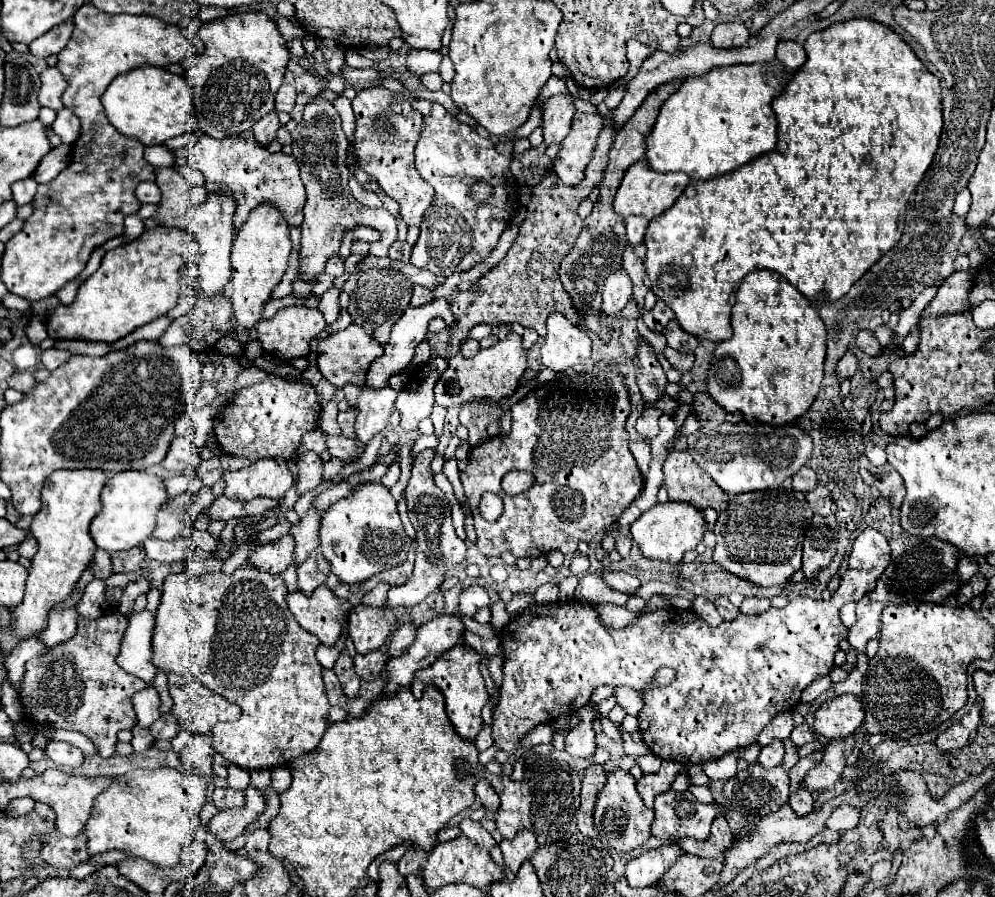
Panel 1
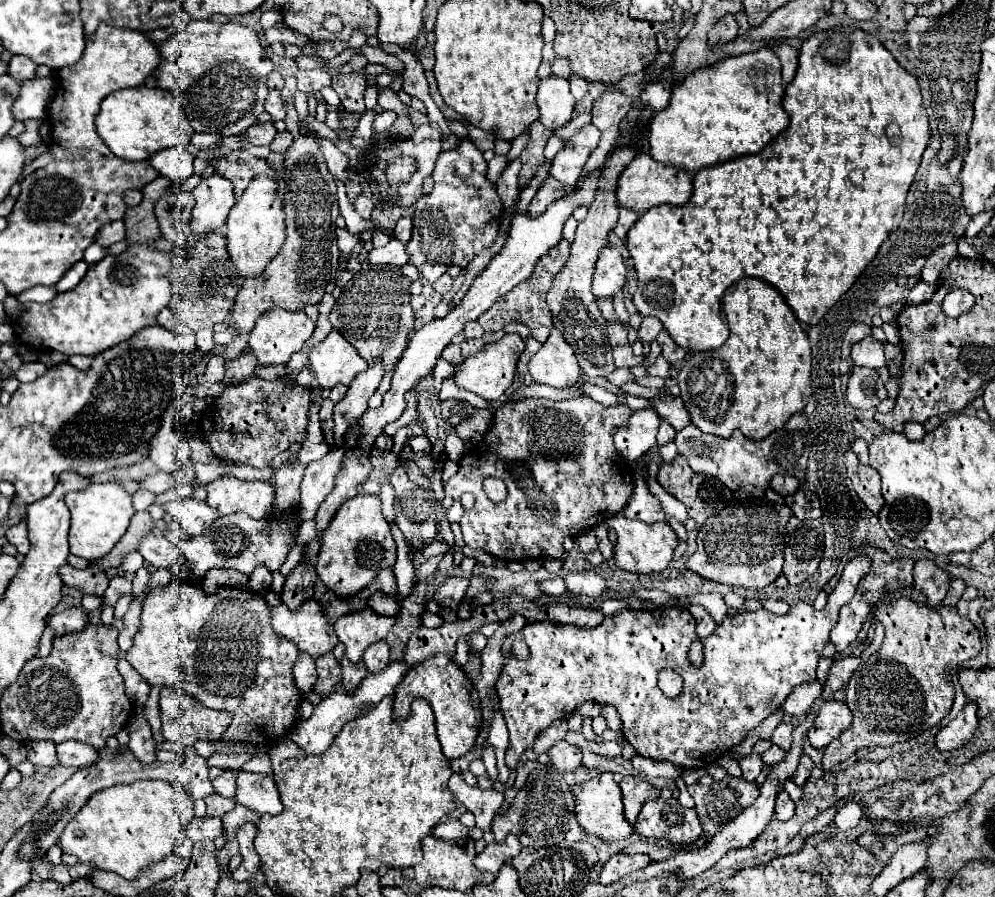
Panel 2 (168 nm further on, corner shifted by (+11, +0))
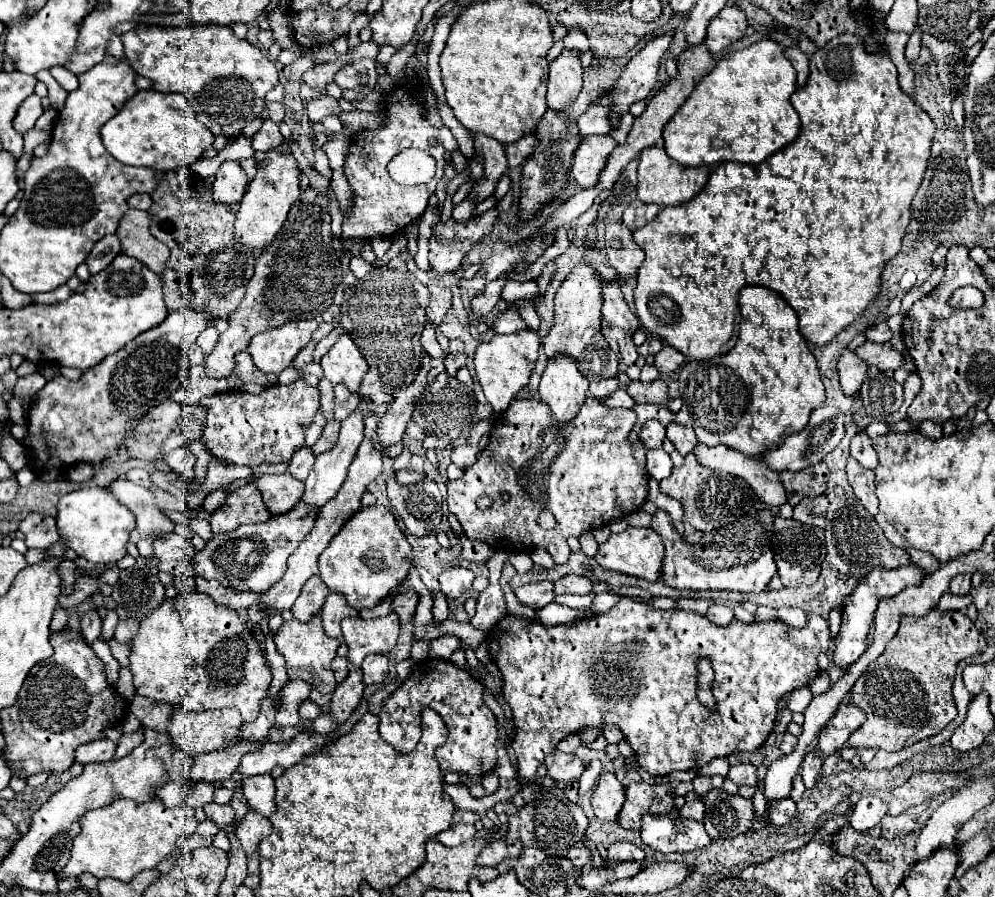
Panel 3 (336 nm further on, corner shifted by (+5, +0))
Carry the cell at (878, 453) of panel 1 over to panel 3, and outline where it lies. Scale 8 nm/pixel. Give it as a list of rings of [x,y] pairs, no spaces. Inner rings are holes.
[[[856,433],[852,437],[850,455],[866,469],[876,469],[876,465],[878,465],[878,457],[876,457],[876,453],[872,449],[872,441],[866,433]]]

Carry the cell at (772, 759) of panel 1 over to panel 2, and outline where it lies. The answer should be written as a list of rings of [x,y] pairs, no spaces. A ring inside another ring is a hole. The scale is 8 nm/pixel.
[[[750,753],[746,757],[740,759],[740,769],[742,769],[742,777],[746,777],[748,781],[754,781],[760,771],[762,771],[762,759],[758,753]]]

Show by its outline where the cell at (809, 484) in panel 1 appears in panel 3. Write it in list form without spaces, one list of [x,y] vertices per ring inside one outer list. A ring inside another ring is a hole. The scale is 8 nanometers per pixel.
[[[700,443],[694,453],[698,461],[710,469],[742,477],[766,505],[778,507],[786,503],[786,489],[782,489],[780,475],[766,469],[766,465],[760,459],[746,457],[744,453],[726,445],[706,447]]]

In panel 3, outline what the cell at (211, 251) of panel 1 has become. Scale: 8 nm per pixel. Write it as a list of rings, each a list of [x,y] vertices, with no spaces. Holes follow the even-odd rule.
[[[224,161],[216,173],[216,181],[212,185],[212,197],[220,205],[236,209],[246,187],[248,179],[240,169],[238,161]]]

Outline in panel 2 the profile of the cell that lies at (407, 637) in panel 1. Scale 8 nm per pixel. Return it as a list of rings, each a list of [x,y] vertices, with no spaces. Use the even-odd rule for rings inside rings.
[[[384,641],[376,643],[376,645],[370,645],[364,655],[362,655],[362,663],[366,665],[368,673],[378,673],[382,671],[386,665],[388,665],[388,645]]]

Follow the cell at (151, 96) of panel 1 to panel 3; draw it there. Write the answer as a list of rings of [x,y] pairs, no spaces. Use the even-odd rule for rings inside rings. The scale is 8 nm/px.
[[[150,89],[138,91],[126,101],[126,107],[106,121],[102,127],[102,141],[108,153],[124,165],[170,171],[200,159],[202,153],[212,147],[214,133],[196,121],[196,113],[182,93],[158,93]]]

